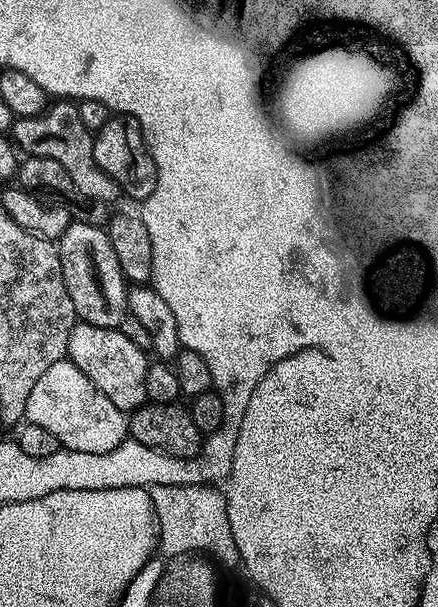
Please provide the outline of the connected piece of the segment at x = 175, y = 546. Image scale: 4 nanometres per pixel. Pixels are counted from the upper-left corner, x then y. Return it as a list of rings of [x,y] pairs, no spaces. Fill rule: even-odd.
[[[156,481],[148,489],[157,518],[158,551],[164,557],[179,558],[203,550],[210,557],[215,556],[215,560],[222,565],[233,566],[240,561],[231,534],[225,495],[220,489],[212,485],[189,485],[186,482],[170,481]]]

